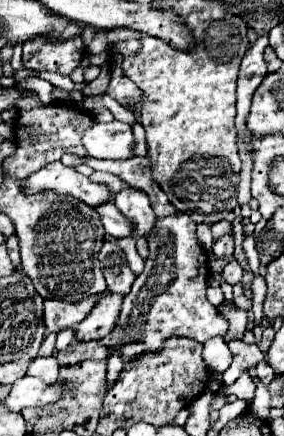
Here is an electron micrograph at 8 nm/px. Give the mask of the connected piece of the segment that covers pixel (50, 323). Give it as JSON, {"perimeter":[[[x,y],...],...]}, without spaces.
{"perimeter":[[[90,296],[84,302],[68,304],[60,300],[44,300],[44,326],[48,332],[60,332],[64,328],[76,328],[88,312],[94,308],[100,296]]]}

